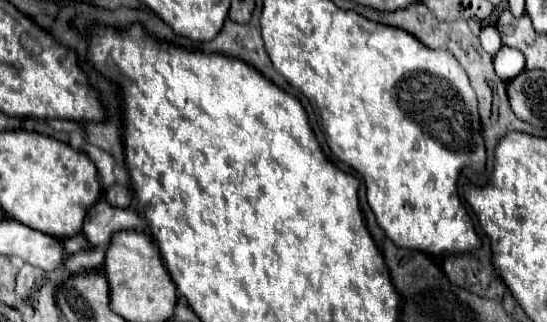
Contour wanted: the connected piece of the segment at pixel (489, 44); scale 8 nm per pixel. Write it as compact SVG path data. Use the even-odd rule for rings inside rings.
M483 27L481 29L481 33L479 33L479 39L481 39L481 45L483 45L483 49L489 53L489 55L495 55L499 49L501 49L501 35L499 35L499 31L495 29L495 27Z

